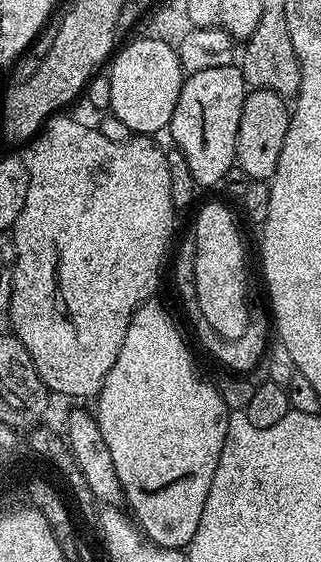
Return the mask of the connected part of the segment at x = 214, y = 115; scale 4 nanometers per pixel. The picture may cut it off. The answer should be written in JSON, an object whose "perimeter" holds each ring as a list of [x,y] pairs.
{"perimeter":[[[230,65],[204,69],[195,72],[181,84],[179,101],[175,101],[175,113],[167,128],[172,146],[178,147],[187,157],[187,165],[191,168],[191,177],[195,177],[198,188],[213,187],[222,182],[225,174],[237,162],[237,138],[239,137],[239,117],[243,117],[243,101],[247,94],[247,84],[240,66]]]}

